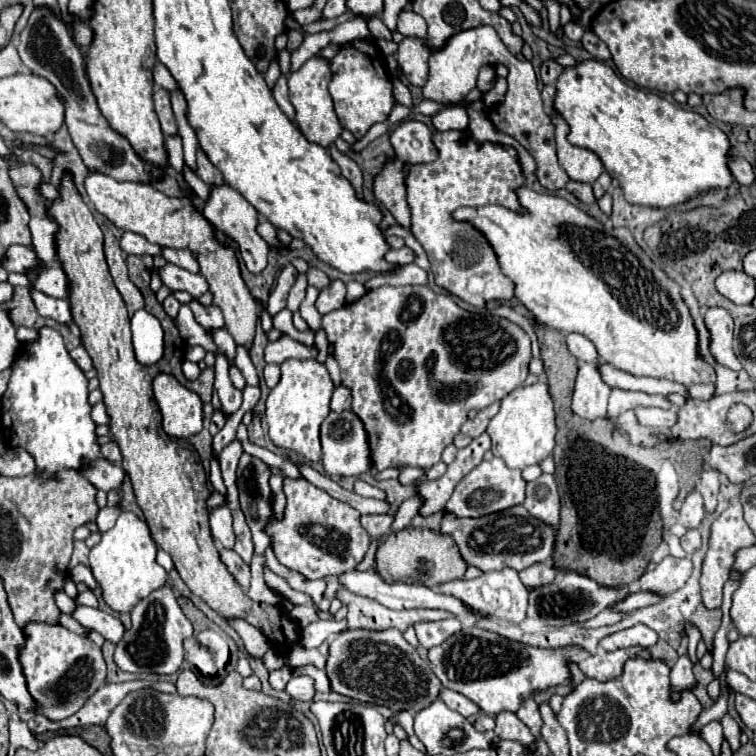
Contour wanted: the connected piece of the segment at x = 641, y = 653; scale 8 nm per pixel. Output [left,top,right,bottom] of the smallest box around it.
[579,646,651,682]

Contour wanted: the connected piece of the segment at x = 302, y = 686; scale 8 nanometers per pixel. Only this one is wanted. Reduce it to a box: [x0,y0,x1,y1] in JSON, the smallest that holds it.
[285,676,315,702]

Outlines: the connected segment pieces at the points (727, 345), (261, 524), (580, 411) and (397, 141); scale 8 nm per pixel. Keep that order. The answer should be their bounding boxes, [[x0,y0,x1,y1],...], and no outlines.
[[705,308,741,370],[237,454,273,554],[573,364,611,420],[391,120,439,164]]

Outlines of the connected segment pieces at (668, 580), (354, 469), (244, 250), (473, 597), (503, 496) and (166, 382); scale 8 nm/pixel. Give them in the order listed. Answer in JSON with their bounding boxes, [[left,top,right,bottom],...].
[[639,556,693,596],[321,430,371,476],[203,184,269,274],[439,568,529,622],[445,458,525,518],[153,374,203,438]]

